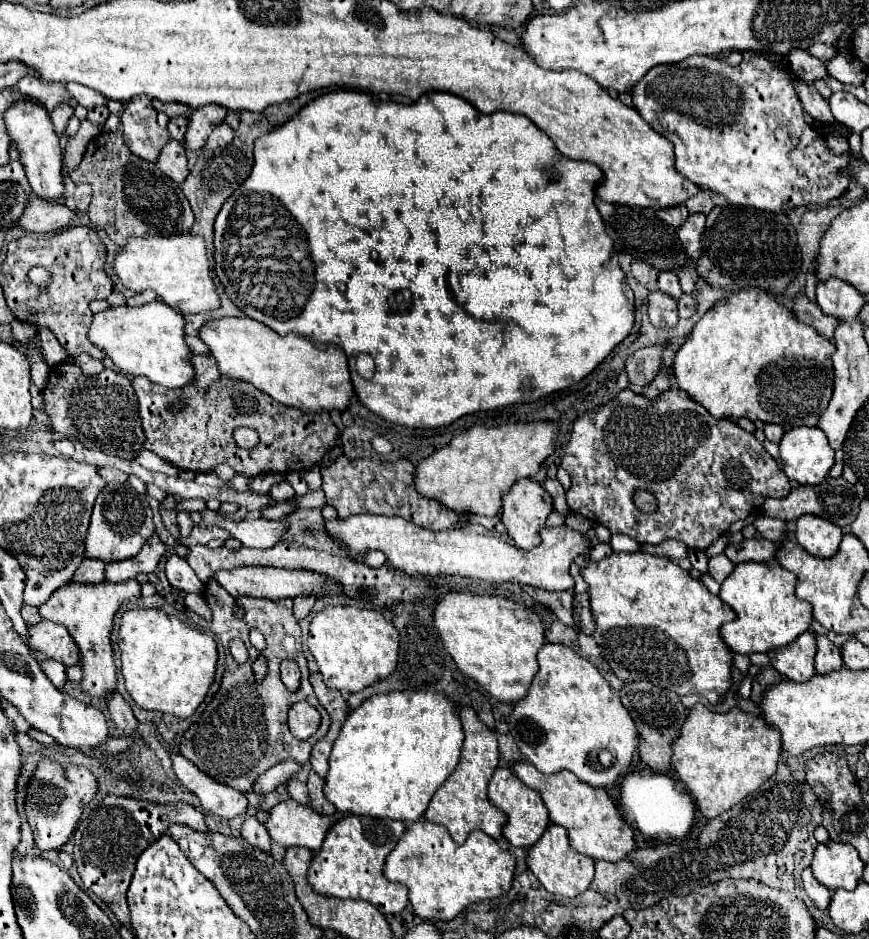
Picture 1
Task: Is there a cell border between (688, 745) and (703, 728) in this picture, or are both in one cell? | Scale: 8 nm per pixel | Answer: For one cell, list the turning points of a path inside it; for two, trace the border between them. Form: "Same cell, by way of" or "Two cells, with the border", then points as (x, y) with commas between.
Same cell, by way of (693, 739)

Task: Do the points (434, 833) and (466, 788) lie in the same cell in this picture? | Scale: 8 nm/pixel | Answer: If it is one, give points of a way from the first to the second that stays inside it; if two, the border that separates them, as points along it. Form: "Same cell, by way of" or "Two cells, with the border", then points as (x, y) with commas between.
Two cells, with the border (426, 820), (446, 828), (452, 840), (459, 845), (463, 844), (468, 834), (474, 830), (481, 830), (494, 838), (494, 840), (497, 840)

